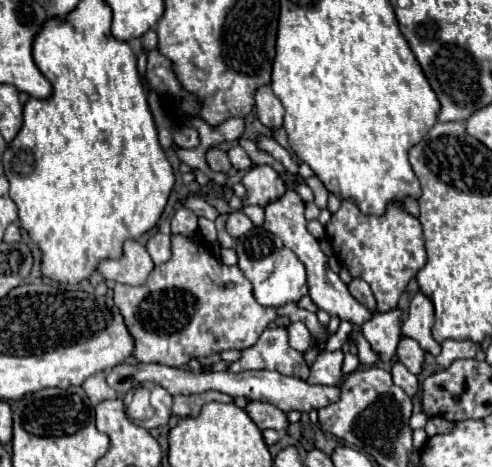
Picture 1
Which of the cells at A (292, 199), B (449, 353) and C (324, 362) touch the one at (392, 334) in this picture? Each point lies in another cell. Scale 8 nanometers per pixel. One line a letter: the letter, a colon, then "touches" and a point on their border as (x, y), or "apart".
A: touches (368, 320)
B: apart
C: apart

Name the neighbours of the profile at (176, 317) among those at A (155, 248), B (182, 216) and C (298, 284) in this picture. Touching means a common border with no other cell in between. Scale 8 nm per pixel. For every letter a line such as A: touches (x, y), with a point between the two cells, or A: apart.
A: touches (171, 253)
B: touches (184, 236)
C: touches (253, 295)

